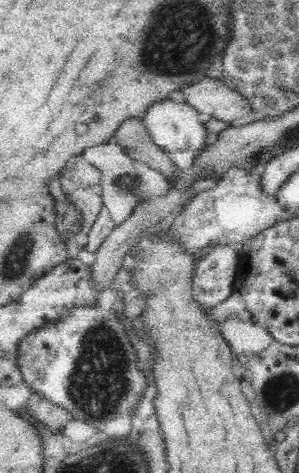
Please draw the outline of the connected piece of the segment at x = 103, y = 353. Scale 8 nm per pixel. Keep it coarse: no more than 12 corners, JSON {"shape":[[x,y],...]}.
{"shape":[[74,307],[19,342],[33,392],[101,429],[146,374],[124,320]]}

